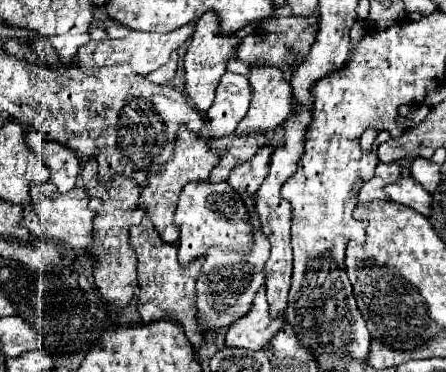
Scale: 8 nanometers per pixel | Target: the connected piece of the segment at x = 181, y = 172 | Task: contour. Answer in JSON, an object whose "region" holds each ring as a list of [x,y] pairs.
{"region":[[[180,128],[176,136],[174,156],[162,164],[162,168],[156,174],[150,174],[150,180],[146,182],[146,188],[142,192],[142,204],[146,206],[146,216],[154,222],[160,236],[174,244],[178,240],[178,226],[174,224],[174,210],[178,204],[178,196],[186,182],[190,180],[208,180],[210,170],[218,164],[218,156],[210,150],[208,140],[198,136],[196,132],[190,132],[188,128]]]}

